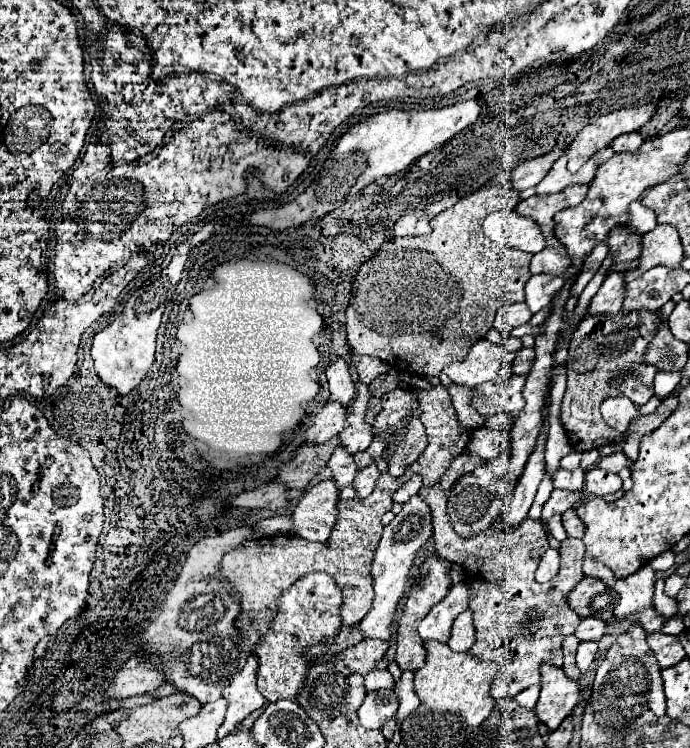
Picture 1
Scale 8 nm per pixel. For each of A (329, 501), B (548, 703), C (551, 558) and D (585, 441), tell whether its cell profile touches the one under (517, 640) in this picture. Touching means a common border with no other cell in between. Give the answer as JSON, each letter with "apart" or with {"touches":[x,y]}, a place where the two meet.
{"A":"apart","B":{"touches":[546,664]},"C":{"touches":[538,565]},"D":"apart"}

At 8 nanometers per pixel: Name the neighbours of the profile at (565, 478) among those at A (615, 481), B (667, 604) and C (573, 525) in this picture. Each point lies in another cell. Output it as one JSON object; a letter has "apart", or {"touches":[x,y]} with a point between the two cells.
{"A":{"touches":[584,481]},"B":"apart","C":"apart"}

